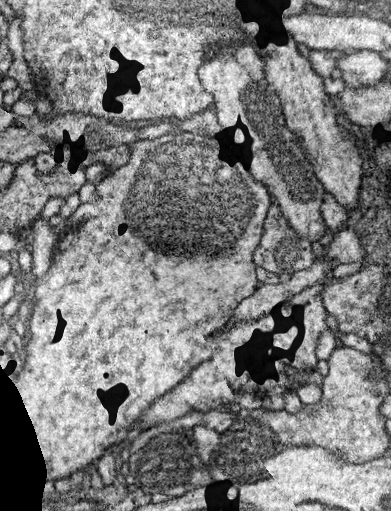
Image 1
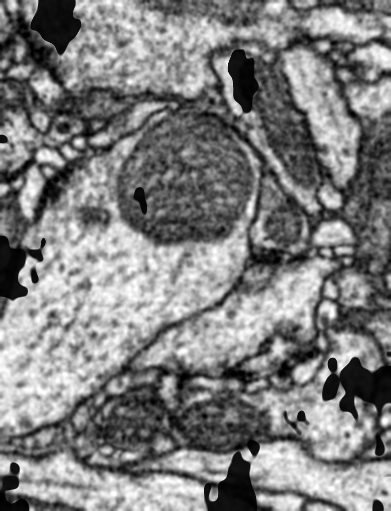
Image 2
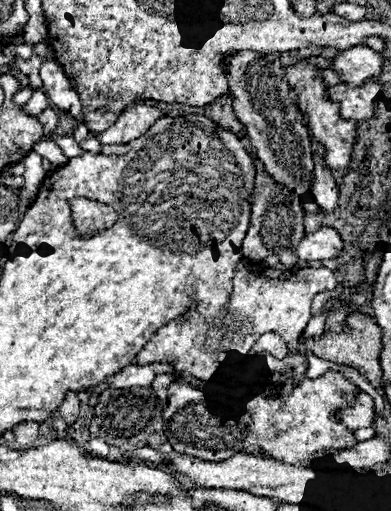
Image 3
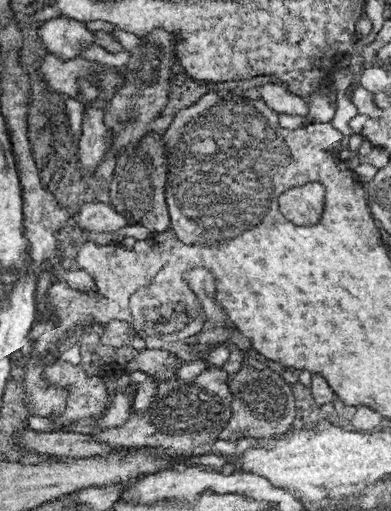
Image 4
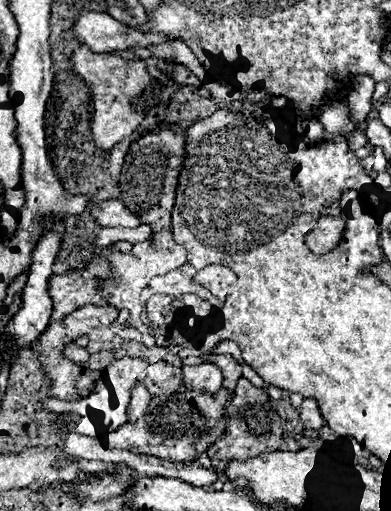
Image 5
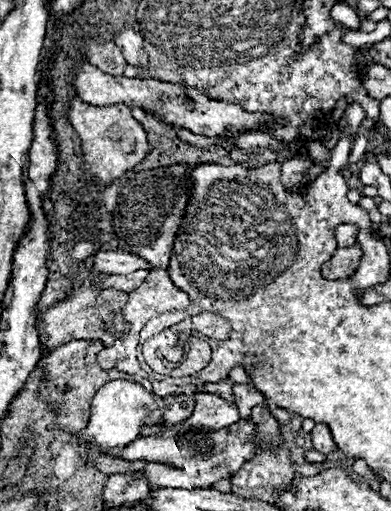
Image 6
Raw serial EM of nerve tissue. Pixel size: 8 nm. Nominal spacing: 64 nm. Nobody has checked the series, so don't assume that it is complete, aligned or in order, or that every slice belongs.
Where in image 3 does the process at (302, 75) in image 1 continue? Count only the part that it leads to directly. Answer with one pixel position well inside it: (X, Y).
(338, 135)

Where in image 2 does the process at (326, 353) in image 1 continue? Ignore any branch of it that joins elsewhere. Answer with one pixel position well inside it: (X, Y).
(328, 311)

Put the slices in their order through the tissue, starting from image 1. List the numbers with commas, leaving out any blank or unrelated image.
1, 2, 3, 4, 5, 6

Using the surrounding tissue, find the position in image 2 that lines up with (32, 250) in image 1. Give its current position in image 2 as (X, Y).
(21, 201)

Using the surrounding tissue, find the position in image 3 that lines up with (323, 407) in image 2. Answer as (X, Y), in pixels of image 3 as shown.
(306, 418)

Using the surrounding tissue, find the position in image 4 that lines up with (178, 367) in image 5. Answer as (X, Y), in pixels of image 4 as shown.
(182, 356)

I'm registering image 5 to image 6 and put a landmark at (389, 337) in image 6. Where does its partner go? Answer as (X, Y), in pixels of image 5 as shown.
(377, 315)

